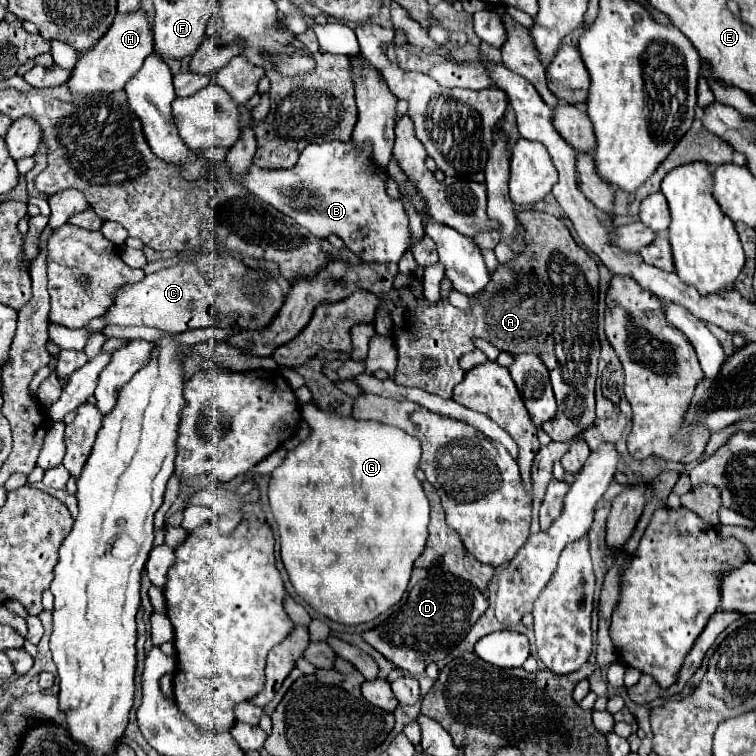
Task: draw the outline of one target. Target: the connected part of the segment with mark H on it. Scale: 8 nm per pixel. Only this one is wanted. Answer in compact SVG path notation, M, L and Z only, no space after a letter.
M139 7L133 13L117 15L111 29L99 39L99 43L83 53L73 69L71 79L67 81L73 93L93 95L93 93L115 93L125 87L125 83L139 71L145 57L153 53L151 41L151 25L147 21L147 13Z

